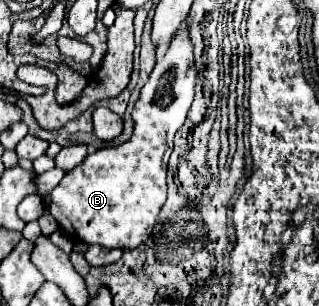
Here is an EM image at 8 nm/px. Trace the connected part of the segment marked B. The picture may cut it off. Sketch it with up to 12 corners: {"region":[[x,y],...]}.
{"region":[[190,18],[136,102],[134,134],[68,170],[46,208],[66,236],[148,240],[168,136],[196,64]]}

